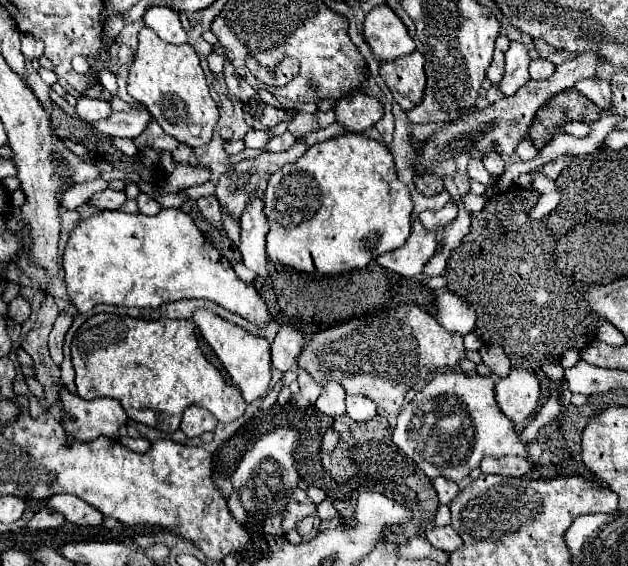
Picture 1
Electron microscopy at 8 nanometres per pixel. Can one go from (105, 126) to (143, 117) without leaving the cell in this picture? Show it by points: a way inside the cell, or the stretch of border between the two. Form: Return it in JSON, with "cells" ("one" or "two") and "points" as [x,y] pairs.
{"cells":"one","points":[[126,131]]}

